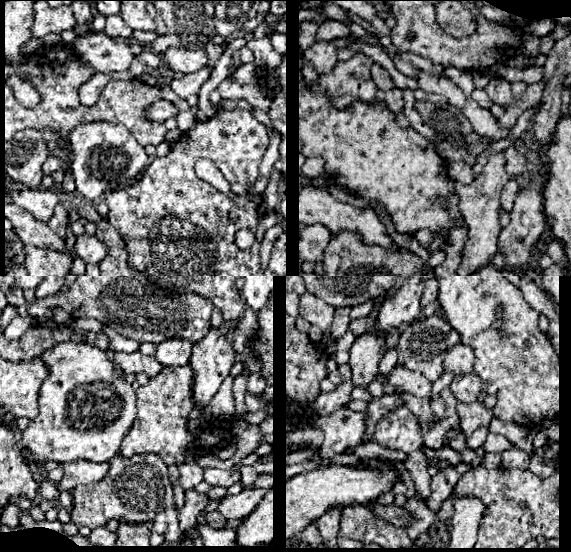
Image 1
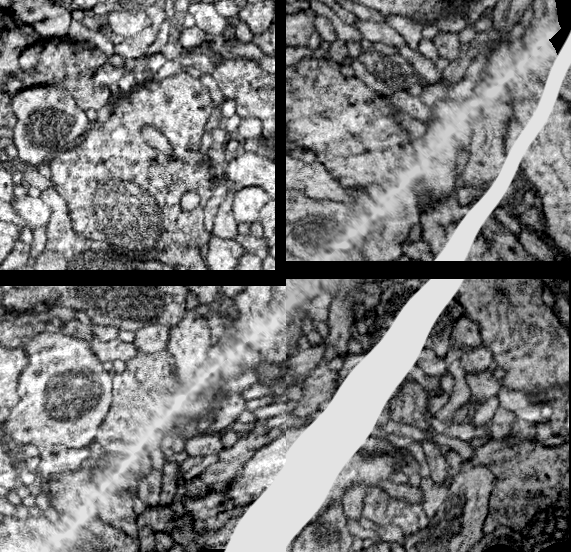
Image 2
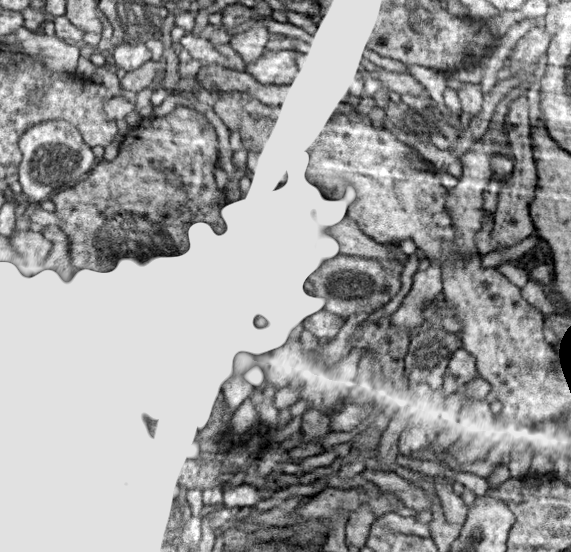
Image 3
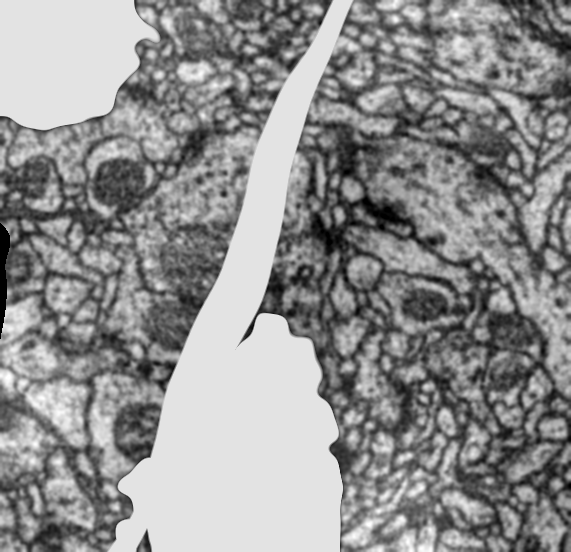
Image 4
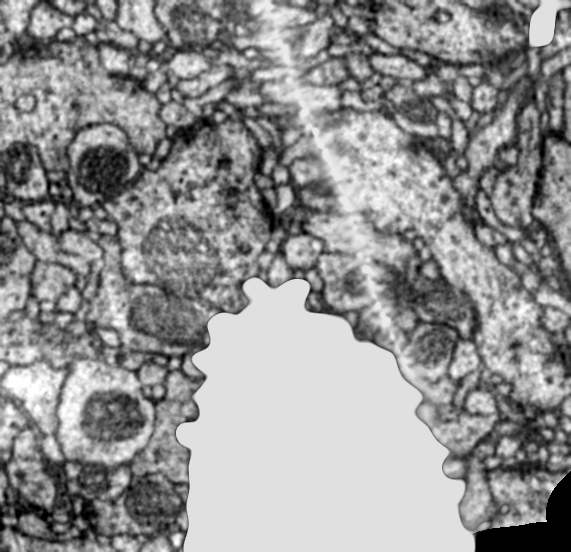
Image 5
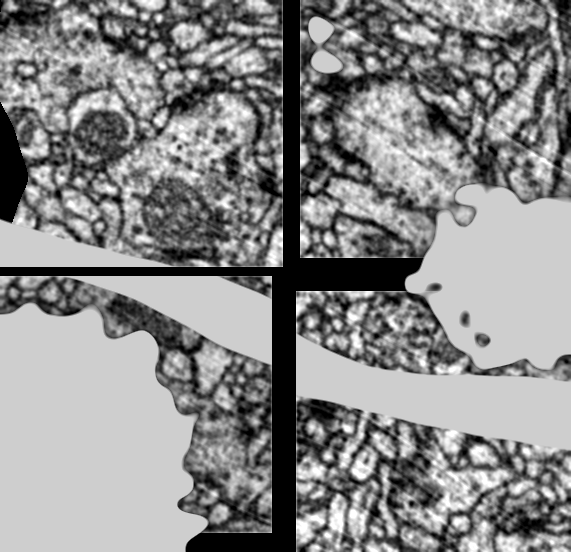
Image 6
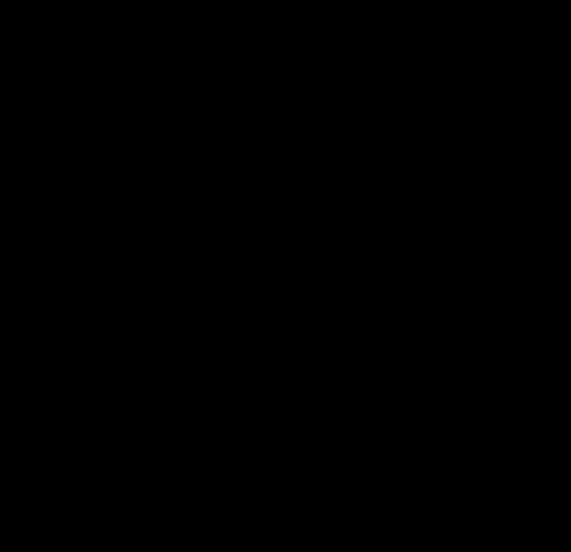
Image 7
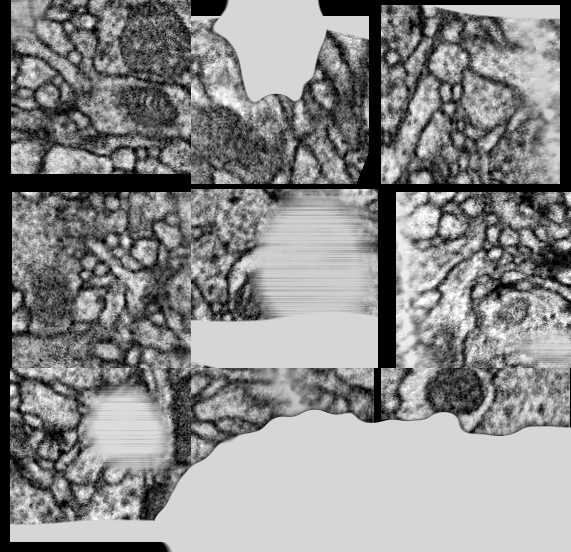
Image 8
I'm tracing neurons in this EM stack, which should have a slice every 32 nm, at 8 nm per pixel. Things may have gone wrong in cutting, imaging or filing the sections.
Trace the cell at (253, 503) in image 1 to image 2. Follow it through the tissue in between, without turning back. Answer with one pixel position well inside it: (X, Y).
(221, 471)

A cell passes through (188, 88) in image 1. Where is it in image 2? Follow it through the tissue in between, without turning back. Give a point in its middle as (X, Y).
(132, 47)

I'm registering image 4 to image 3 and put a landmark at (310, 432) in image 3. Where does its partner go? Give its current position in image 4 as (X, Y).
(379, 452)

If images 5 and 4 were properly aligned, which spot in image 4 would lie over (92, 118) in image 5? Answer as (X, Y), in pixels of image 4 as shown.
(106, 132)

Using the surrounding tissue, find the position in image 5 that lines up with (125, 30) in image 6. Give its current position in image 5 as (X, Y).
(127, 61)

